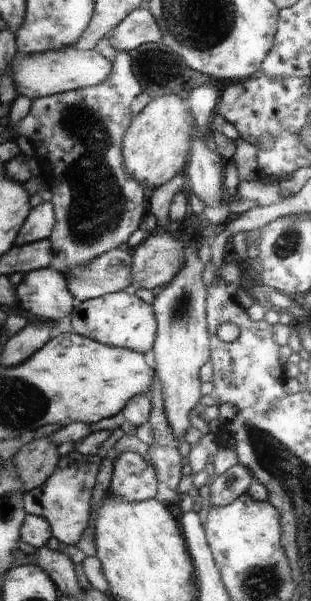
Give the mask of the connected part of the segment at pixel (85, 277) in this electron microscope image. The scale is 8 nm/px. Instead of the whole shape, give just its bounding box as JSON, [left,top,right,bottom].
[67,248,133,302]

